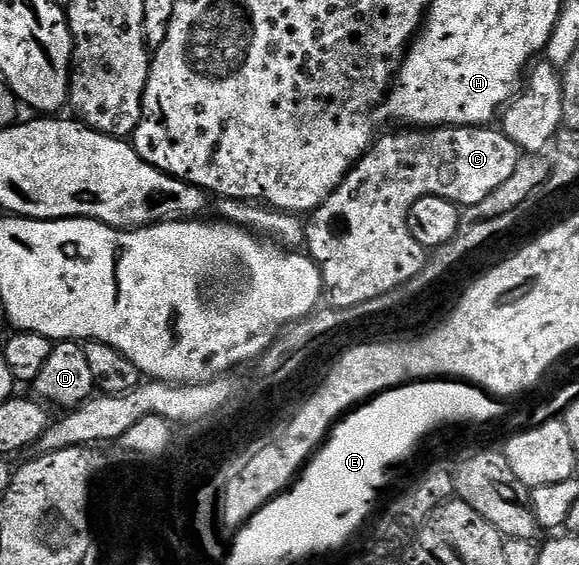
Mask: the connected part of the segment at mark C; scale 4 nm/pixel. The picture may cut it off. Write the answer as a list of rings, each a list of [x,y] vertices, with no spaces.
[[[443,126],[429,130],[398,131],[402,132],[394,132],[391,136],[379,135],[367,152],[358,159],[357,164],[354,165],[354,169],[346,175],[344,182],[340,182],[340,186],[336,186],[333,194],[316,211],[309,213],[308,219],[305,221],[304,244],[310,247],[308,255],[318,265],[318,269],[322,275],[325,299],[334,308],[354,307],[359,305],[360,302],[367,302],[368,299],[380,298],[382,294],[388,294],[392,290],[403,287],[416,274],[420,274],[421,268],[426,264],[428,252],[420,242],[416,242],[416,238],[412,238],[412,230],[408,230],[408,214],[412,210],[412,206],[416,206],[416,202],[420,202],[420,198],[424,198],[425,196],[445,196],[448,202],[459,206],[480,203],[484,201],[484,198],[488,198],[488,194],[492,190],[499,189],[515,173],[520,155],[519,147],[502,130],[494,126],[483,126],[481,128],[451,128]]]

